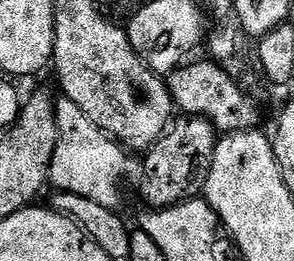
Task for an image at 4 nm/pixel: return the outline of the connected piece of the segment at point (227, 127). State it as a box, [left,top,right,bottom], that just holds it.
[167,59,261,134]

